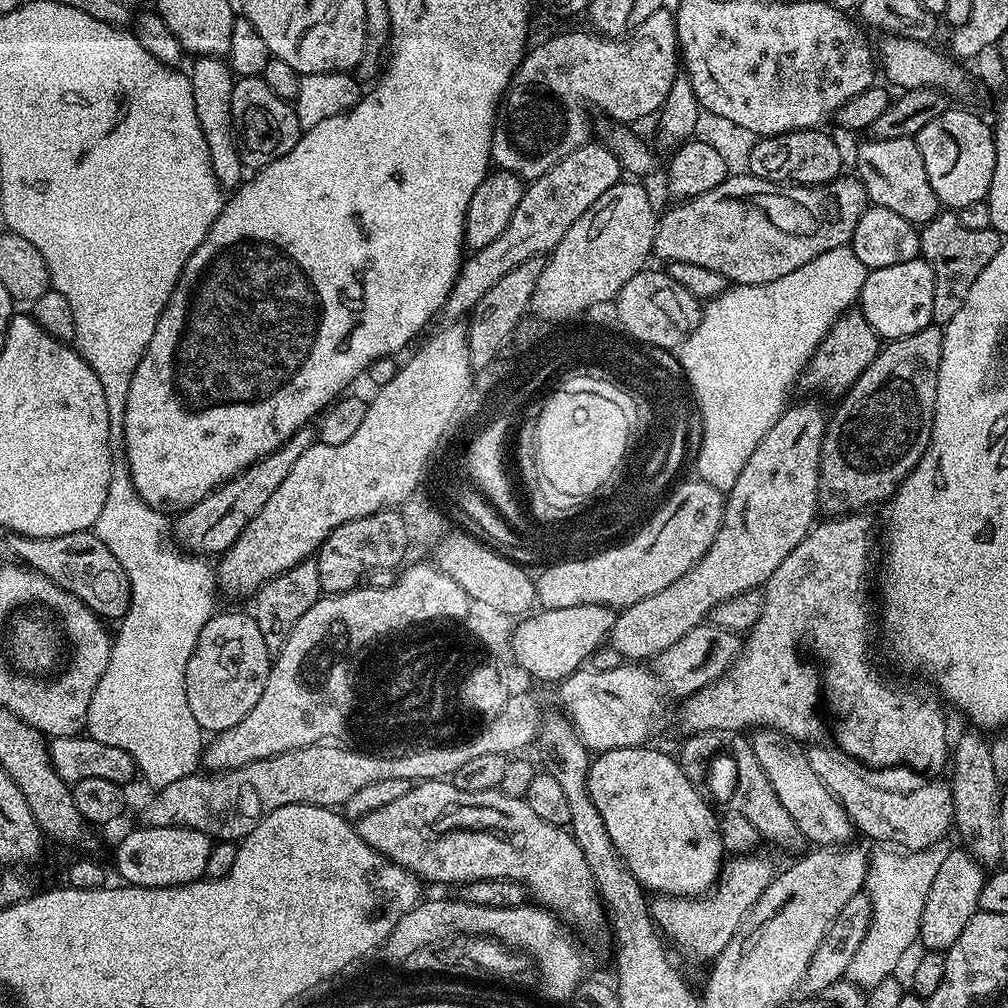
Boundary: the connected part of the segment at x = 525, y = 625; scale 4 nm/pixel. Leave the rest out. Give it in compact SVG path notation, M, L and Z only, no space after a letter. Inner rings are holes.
M601 604L546 608L529 614L512 629L511 651L515 667L521 673L529 672L536 680L564 680L609 639L616 618L613 609Z

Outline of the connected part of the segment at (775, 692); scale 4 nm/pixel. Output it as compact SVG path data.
M861 510L813 523L808 536L802 538L786 558L782 558L778 570L774 570L768 583L763 585L762 618L758 618L752 631L747 633L735 665L713 684L707 684L693 696L683 697L680 728L684 734L740 732L744 728L752 730L763 726L775 728L791 739L807 742L815 738L824 720L823 714L816 709L816 695L821 684L824 687L824 704L836 723L835 743L847 756L861 760L869 768L903 766L929 778L949 767L950 740L948 744L948 728L944 725L945 705L941 697L927 683L899 684L896 680L868 673L868 619L872 616L872 600L868 597L872 520L868 514Z

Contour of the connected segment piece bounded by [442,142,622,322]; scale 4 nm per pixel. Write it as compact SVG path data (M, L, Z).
M589 142L578 150L566 154L562 162L558 162L546 174L531 181L522 194L522 202L518 202L518 210L514 210L514 218L506 225L506 230L490 242L490 246L482 246L482 250L472 252L461 263L460 273L456 275L454 286L450 290L448 300L442 309L445 321L456 322L467 317L472 308L499 280L506 278L514 266L522 266L522 262L544 258L552 249L562 242L566 230L610 190L610 186L621 183L622 169L618 158L610 154L608 147L602 142Z

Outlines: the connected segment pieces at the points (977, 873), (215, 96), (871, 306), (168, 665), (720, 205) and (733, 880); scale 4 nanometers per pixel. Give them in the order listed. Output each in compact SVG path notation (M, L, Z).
M950 850L946 859L934 874L934 882L930 882L930 894L926 894L926 906L922 906L922 922L920 923L919 943L929 952L947 953L954 942L958 942L958 934L966 930L970 918L980 906L982 886L986 879L986 872L968 852Z
M197 56L191 62L192 72L189 71L187 77L190 90L194 94L194 111L198 114L198 126L202 128L202 138L206 138L206 146L210 150L210 166L214 170L214 178L220 183L221 189L235 190L245 179L246 169L240 160L236 133L232 131L230 98L236 85L234 73L223 59L215 56Z
M922 258L895 266L871 269L860 291L858 310L870 322L881 341L910 338L932 323L934 314L934 270Z
M123 458L112 461L106 506L102 506L102 514L98 514L94 531L106 550L118 558L126 578L132 583L132 601L124 619L119 621L117 628L120 629L114 632L112 654L115 658L106 666L90 698L86 732L98 742L106 742L106 746L118 746L118 750L126 750L126 754L134 758L142 780L144 776L152 790L159 790L170 786L170 782L178 782L178 778L193 775L202 764L202 745L206 736L194 714L190 714L184 679L188 659L190 654L194 654L194 646L198 642L198 634L202 634L202 626L206 626L206 622L217 611L216 573L207 559L185 555L179 547L170 543L169 517L159 508L151 508L141 498L128 473L128 461Z
M751 174L729 175L714 190L693 196L691 200L673 203L668 213L659 217L654 234L653 253L664 262L694 262L694 266L706 266L706 270L718 270L733 285L765 284L806 266L810 258L851 245L854 226L862 218L870 201L859 179L837 178L829 184L775 184Z
M736 854L725 859L714 890L703 896L657 895L650 904L652 919L657 929L669 941L672 939L686 955L693 956L696 960L715 961L720 951L730 942L730 938L734 938L754 902L758 902L762 890L770 886L774 867L772 868L766 857L760 855Z

